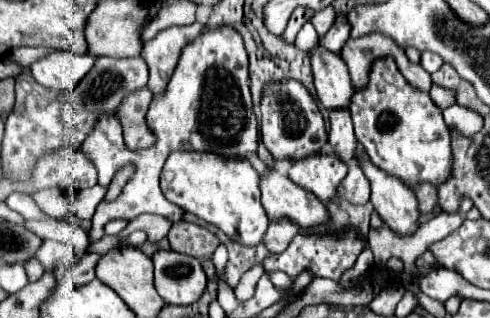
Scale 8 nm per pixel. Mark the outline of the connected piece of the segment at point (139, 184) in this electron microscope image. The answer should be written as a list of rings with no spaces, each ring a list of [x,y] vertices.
[[[230,28],[204,30],[192,44],[182,50],[180,62],[168,82],[166,94],[156,96],[146,114],[148,128],[156,136],[156,142],[138,152],[129,151],[122,142],[120,122],[114,118],[102,118],[94,132],[84,140],[82,152],[98,170],[98,184],[108,188],[114,172],[128,162],[136,164],[136,174],[122,188],[122,194],[116,202],[102,202],[96,208],[92,218],[92,230],[88,242],[102,238],[102,226],[112,218],[132,220],[140,214],[158,214],[170,222],[184,220],[184,214],[176,214],[176,204],[160,198],[160,170],[174,150],[192,150],[192,152],[212,152],[222,158],[246,158],[250,152],[258,150],[258,122],[252,110],[252,96],[248,88],[248,56],[242,44],[240,34]]]

